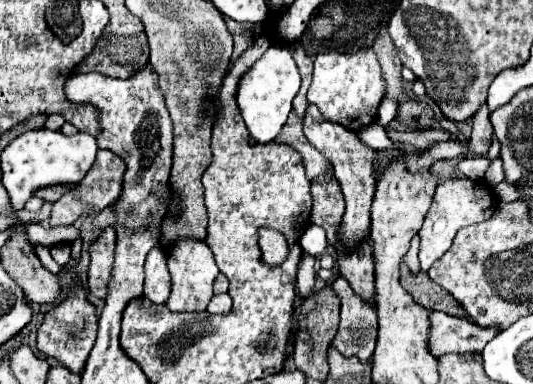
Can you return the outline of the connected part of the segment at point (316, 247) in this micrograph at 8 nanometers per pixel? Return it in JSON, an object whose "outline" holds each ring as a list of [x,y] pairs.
{"outline":[[[312,224],[312,226],[302,234],[300,246],[304,248],[304,254],[308,254],[308,256],[314,256],[314,258],[322,256],[324,250],[326,250],[326,246],[328,246],[328,242],[326,242],[326,232],[322,232],[320,226],[314,226],[314,224]]]}

